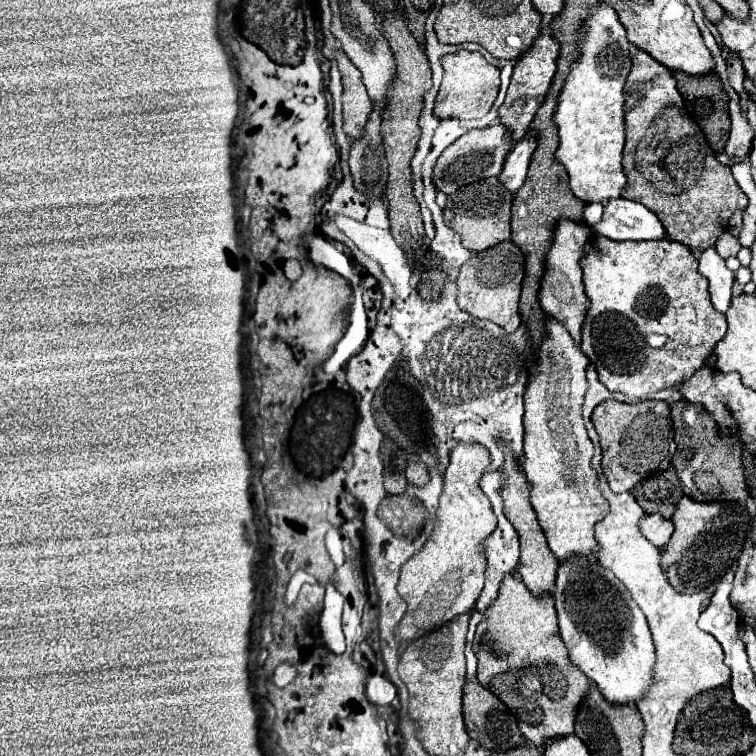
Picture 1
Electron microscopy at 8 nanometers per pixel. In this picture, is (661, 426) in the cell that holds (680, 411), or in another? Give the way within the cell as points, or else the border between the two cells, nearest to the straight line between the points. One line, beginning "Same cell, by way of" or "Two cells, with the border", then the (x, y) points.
Two cells, with the border (670, 405), (670, 413), (674, 428), (674, 439), (676, 444), (676, 452), (673, 456), (673, 459), (671, 460), (671, 466)

